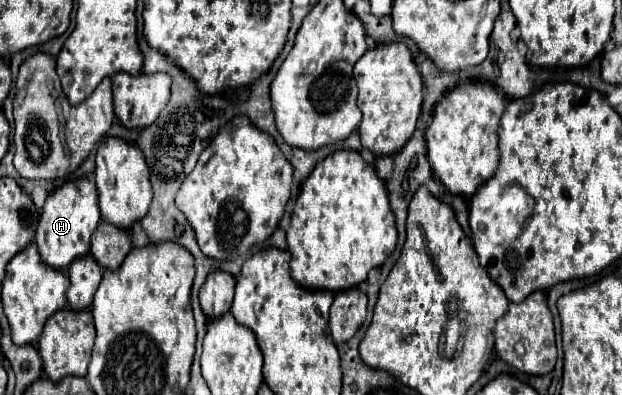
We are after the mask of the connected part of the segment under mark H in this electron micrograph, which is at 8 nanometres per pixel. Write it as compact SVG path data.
M80 178L56 188L46 199L36 230L36 244L42 254L42 260L50 268L62 270L70 266L72 260L90 254L91 238L98 222L100 222L100 210L98 210L98 192L94 180Z

